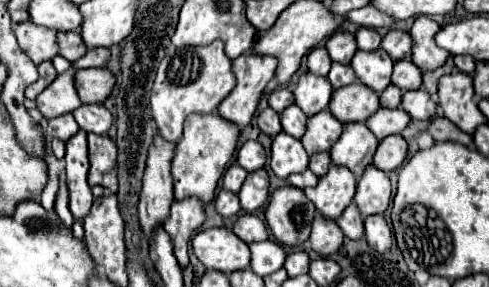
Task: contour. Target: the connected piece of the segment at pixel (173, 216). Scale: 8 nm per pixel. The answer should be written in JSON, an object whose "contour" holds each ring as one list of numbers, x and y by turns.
{"contour":[[198,198,174,200,170,208,170,216,164,220,164,230,170,234,174,242,174,254,182,268,188,266,188,242,192,234,204,224,204,204]]}

